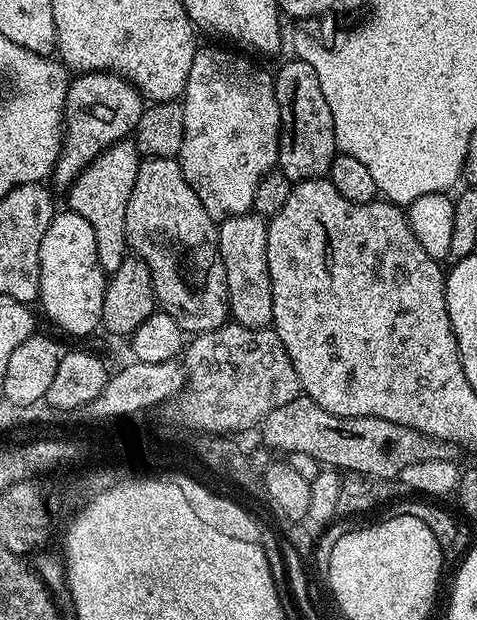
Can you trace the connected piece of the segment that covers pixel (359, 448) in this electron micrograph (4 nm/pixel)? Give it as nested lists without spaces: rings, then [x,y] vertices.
[[[307,396],[290,400],[290,404],[282,404],[282,408],[274,408],[274,412],[264,419],[263,430],[263,445],[273,451],[284,450],[285,455],[303,452],[306,456],[314,456],[321,467],[364,474],[368,478],[399,479],[402,468],[410,468],[410,464],[426,460],[451,462],[458,454],[453,443],[428,438],[414,428],[390,420],[334,416],[334,412],[326,412],[326,408]]]

